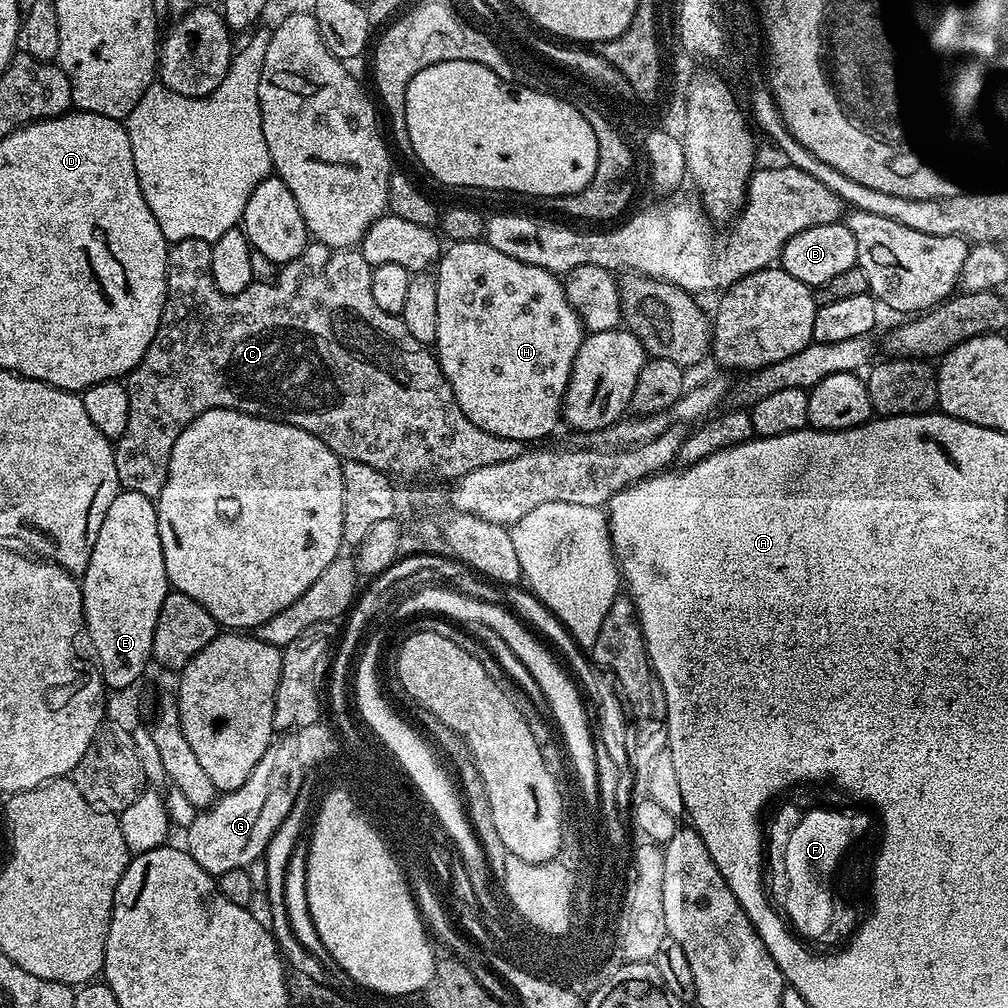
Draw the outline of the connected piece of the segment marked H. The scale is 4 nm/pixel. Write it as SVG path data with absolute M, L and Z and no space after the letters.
M483 239L449 243L435 269L438 286L438 334L434 355L450 382L462 414L486 434L527 442L540 442L556 428L572 363L586 329L564 293L561 277L538 266L518 262Z

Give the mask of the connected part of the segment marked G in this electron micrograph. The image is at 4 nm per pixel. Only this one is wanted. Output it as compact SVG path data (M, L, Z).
M226 792L217 795L210 807L197 811L193 824L186 829L188 844L186 850L213 877L221 876L226 870L247 868L263 857L270 838L281 822L290 814L297 796L287 797L282 802L271 798L264 800L260 792Z

